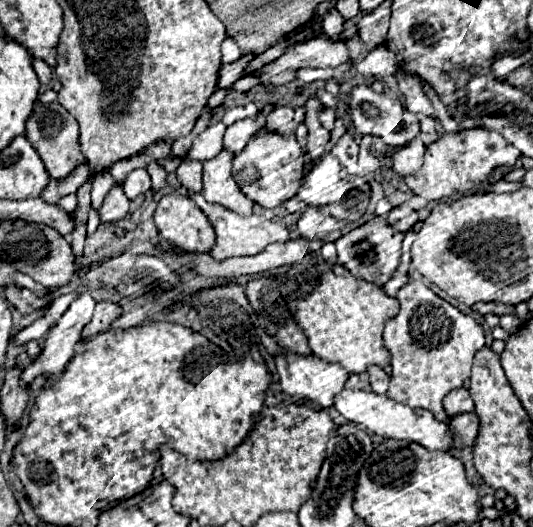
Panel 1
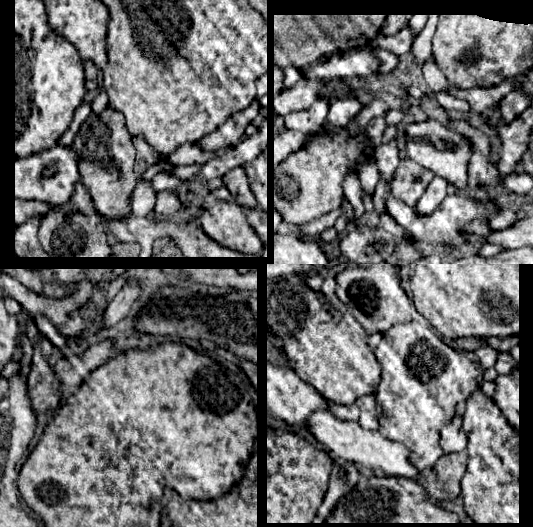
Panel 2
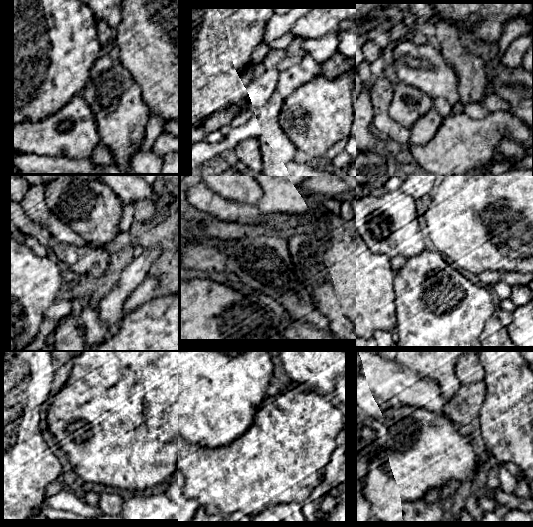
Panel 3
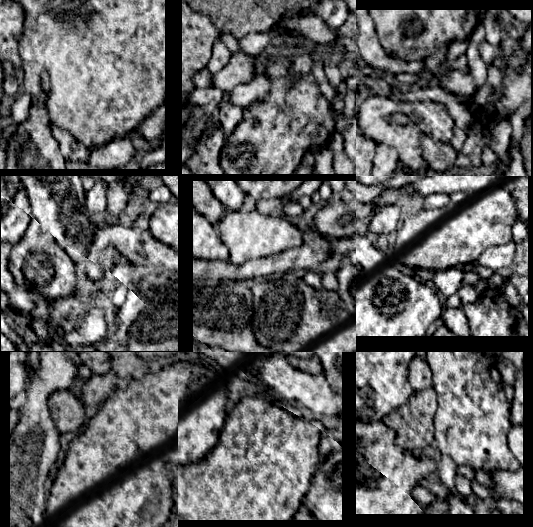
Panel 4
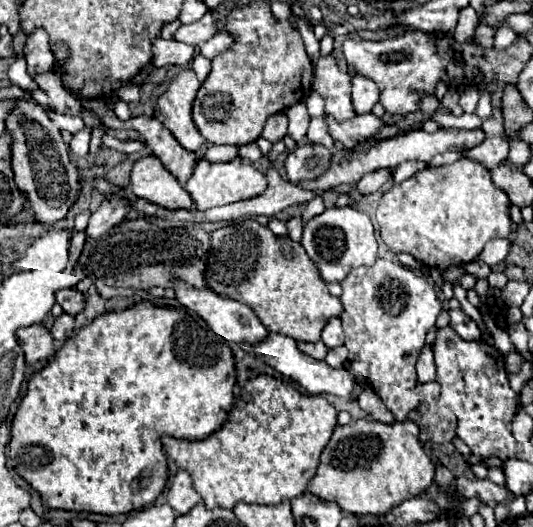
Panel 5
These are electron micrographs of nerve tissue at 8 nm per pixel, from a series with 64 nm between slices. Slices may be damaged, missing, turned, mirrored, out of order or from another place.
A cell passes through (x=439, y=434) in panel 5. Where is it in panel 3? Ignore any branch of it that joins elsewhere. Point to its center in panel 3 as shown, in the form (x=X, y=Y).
(x=464, y=407)

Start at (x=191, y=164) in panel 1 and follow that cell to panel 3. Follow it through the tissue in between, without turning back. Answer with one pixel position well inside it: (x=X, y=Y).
(x=249, y=152)

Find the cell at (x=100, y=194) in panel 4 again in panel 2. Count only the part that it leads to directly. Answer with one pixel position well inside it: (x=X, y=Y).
(x=144, y=198)

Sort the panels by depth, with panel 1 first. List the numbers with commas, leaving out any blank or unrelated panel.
1, 3, 2, 4, 5

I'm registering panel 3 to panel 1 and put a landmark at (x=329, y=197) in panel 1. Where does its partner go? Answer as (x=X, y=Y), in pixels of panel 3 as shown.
(x=361, y=145)

